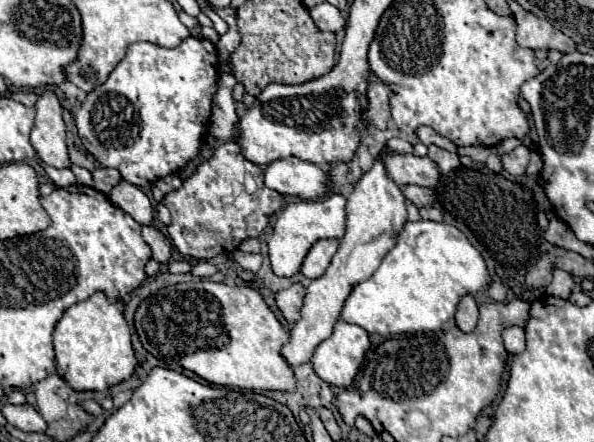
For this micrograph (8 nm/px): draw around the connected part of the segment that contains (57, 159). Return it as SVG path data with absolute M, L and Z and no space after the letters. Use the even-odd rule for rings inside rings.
M45 91L35 103L35 125L31 129L31 145L39 159L57 169L71 165L61 111L63 109L57 95L53 91Z

